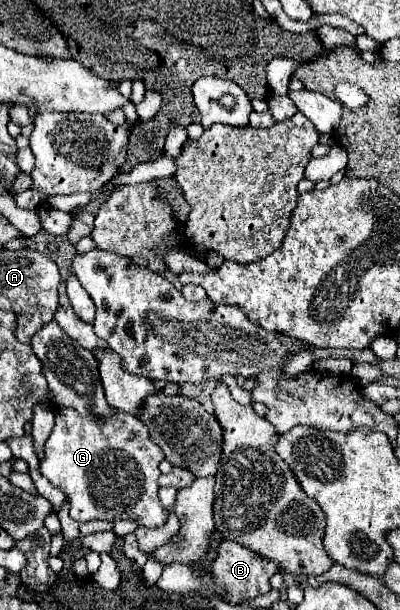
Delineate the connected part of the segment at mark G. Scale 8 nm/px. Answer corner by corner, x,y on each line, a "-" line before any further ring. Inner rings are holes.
57,408
53,432
45,442
45,458
39,464
41,474
59,490
65,492
65,496
71,502
71,518
77,522
89,522
89,520
133,520
139,526
147,528
161,528
167,522
167,510
159,502
159,484
157,478
159,462
163,460
163,452
149,440
147,428
131,414
117,412
115,416
107,420
97,420
93,416
81,416
71,408
-
135,434
133,440
129,436

